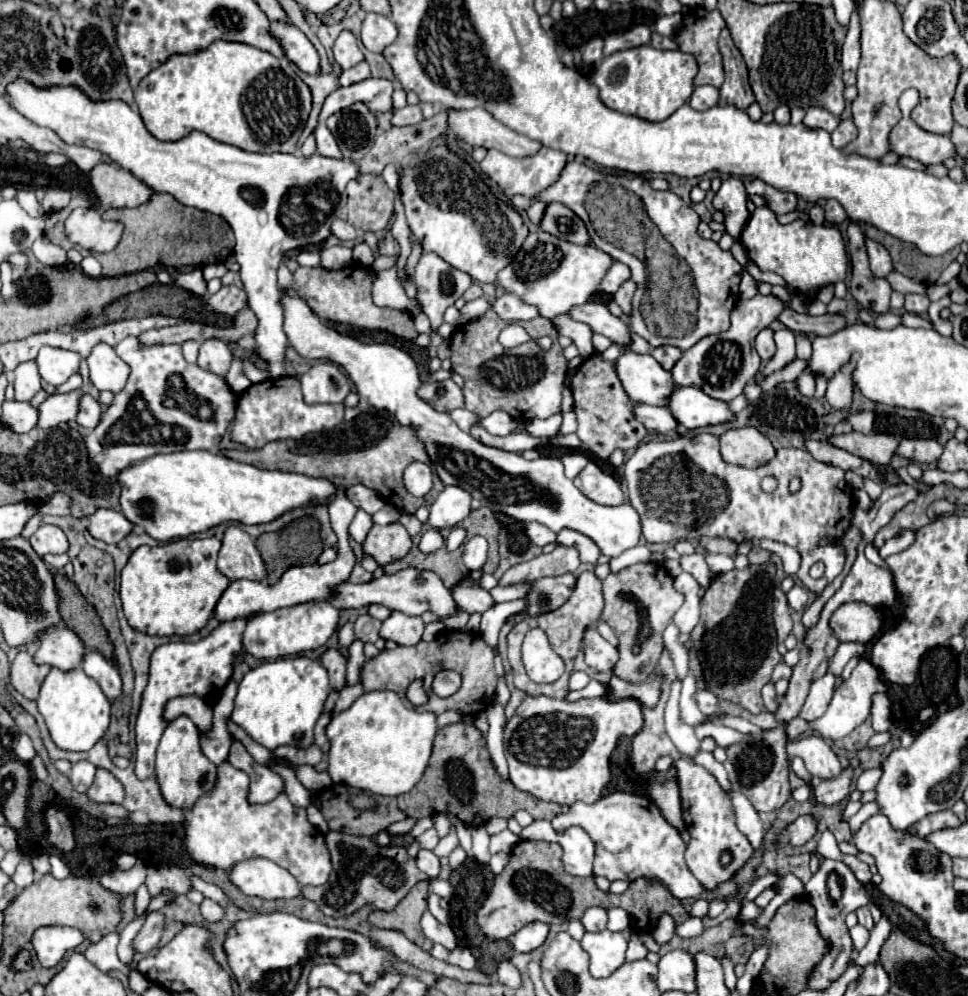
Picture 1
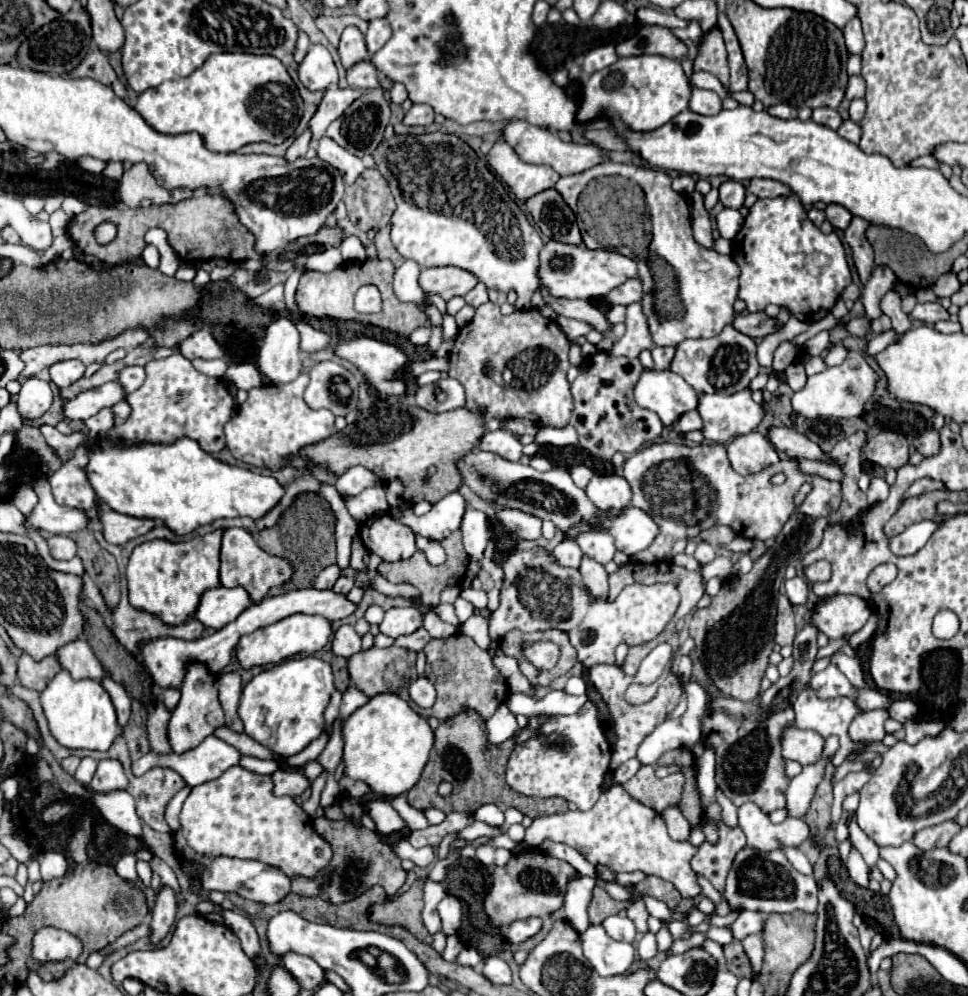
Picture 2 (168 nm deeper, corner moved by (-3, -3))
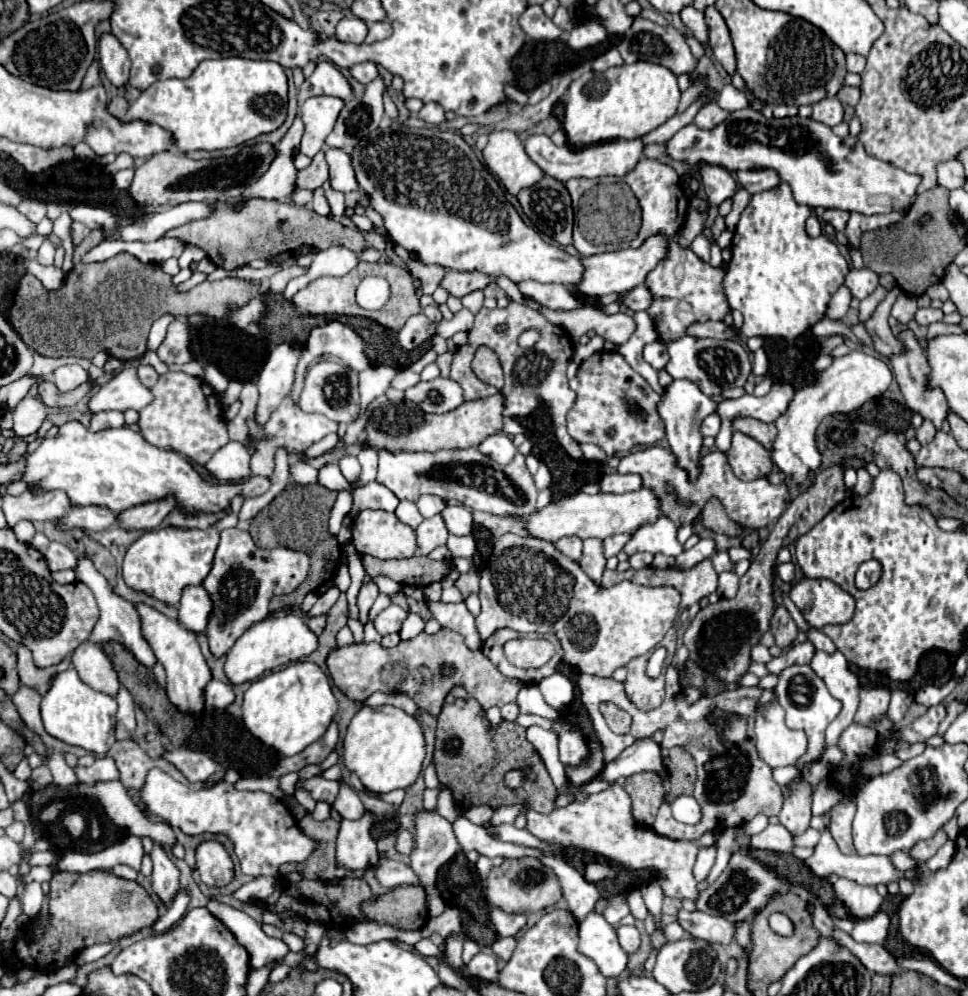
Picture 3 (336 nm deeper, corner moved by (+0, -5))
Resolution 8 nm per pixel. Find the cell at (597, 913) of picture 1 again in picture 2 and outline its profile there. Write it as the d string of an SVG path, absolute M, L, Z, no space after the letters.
M610 915L602 921L602 927L606 929L606 933L612 937L612 939L618 939L618 941L628 941L632 943L634 937L636 937L636 929L634 929L634 923L628 919L628 917L620 917L620 915Z

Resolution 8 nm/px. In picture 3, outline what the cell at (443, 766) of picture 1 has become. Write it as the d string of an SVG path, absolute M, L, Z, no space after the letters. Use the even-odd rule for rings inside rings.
M453 687L449 691L449 695L445 697L441 715L439 715L439 723L437 723L437 743L435 743L435 767L437 767L437 777L439 781L451 789L455 805L465 811L473 805L489 805L493 809L503 807L503 805L515 805L515 803L527 803L529 809L535 809L539 813L549 813L553 811L553 803L555 803L555 795L557 789L549 779L549 773L545 771L545 765L539 757L539 753L535 751L535 747L527 741L525 737L525 729L517 723L507 723L503 721L503 729L495 729L487 717L483 707L479 707L479 703L461 687ZM527 763L531 763L531 769L535 771L535 779L531 783L523 783L523 787L519 787L519 791L511 791L509 787L503 787L503 775L515 767L527 767Z

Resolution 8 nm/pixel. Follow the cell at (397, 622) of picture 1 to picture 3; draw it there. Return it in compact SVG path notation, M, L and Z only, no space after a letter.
M389 605L387 609L383 609L375 619L373 625L381 635L389 635L389 633L399 633L403 621L407 617L407 611L397 607L397 605Z

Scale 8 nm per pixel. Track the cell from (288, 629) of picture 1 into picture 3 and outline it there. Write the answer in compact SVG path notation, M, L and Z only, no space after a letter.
M285 615L279 619L265 619L247 629L225 659L225 675L231 685L241 685L245 681L259 679L265 671L279 665L293 663L317 649L317 635L307 629L307 623L299 615Z

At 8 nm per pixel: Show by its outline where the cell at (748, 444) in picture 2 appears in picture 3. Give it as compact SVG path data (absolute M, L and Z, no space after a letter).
M739 431L733 433L733 443L727 453L727 459L729 459L733 473L743 481L767 477L773 469L769 451L761 443L757 443L755 439Z

